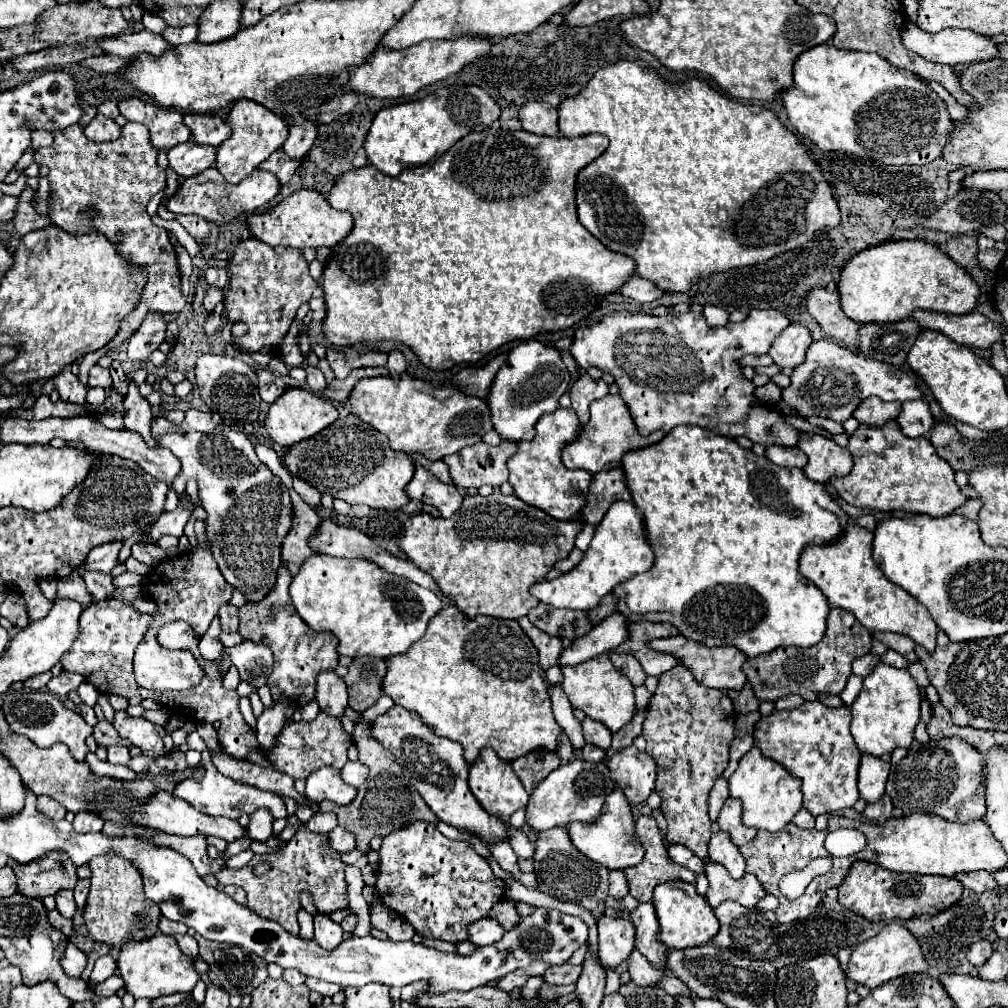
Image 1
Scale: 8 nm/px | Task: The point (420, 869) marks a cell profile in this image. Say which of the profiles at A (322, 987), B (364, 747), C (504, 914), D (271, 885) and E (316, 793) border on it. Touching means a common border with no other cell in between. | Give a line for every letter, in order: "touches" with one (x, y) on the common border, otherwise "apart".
A: apart
B: touches (407, 823)
C: touches (494, 905)
D: apart
E: apart

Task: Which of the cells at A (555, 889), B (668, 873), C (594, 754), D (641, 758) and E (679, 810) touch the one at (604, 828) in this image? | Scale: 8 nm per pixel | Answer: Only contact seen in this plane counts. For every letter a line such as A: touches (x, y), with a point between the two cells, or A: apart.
A: touches (583, 853)
B: touches (640, 843)
C: apart
D: touches (626, 799)
E: apart

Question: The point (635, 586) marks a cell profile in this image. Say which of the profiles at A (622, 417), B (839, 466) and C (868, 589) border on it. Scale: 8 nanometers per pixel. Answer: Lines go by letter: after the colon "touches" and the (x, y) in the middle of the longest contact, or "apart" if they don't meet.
A: touches (640, 447)
B: touches (811, 479)
C: touches (809, 579)

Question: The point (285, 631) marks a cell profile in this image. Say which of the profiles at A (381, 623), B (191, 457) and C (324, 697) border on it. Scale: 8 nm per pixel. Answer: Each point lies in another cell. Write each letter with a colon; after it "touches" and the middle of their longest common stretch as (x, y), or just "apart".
A: touches (306, 622)
B: touches (270, 590)
C: touches (316, 678)

